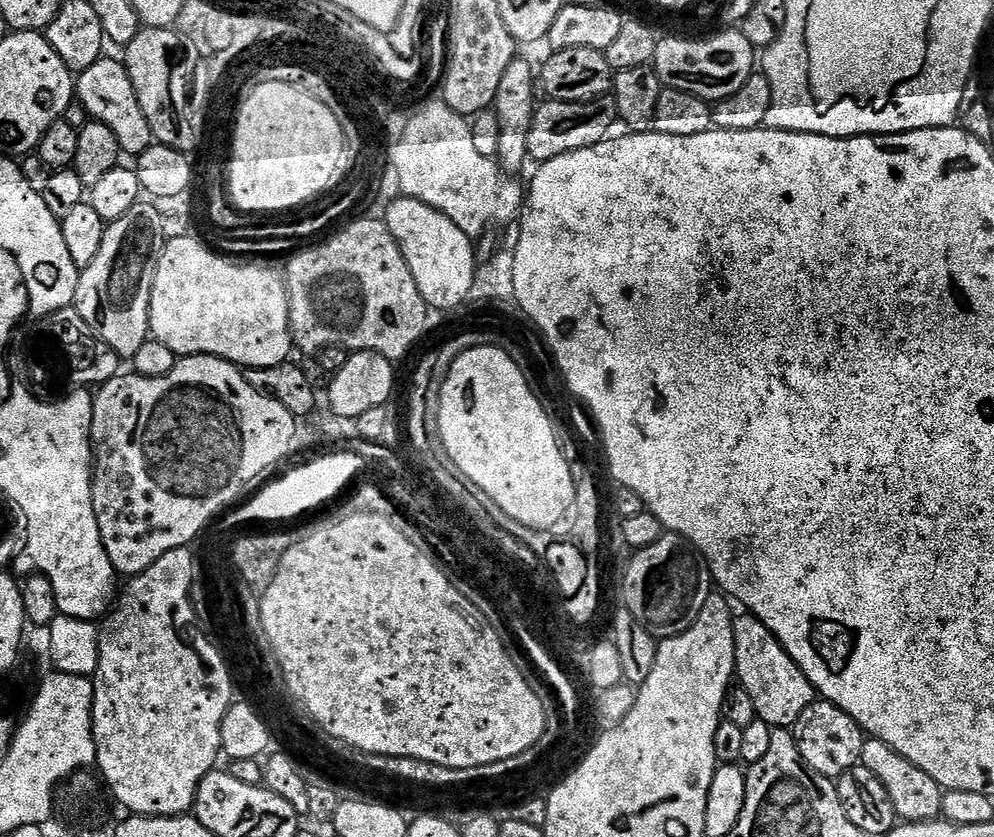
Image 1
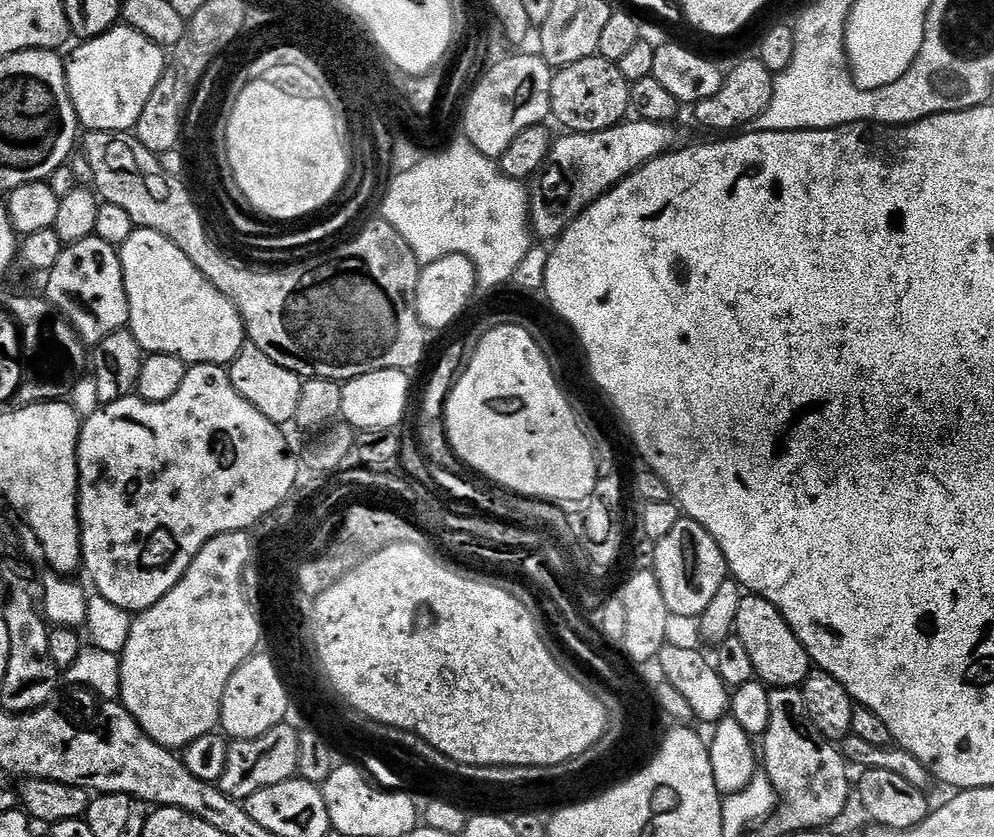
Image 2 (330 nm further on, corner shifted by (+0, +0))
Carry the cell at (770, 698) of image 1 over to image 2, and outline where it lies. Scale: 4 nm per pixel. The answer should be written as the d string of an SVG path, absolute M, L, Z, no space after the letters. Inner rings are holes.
M745 595L738 606L734 634L746 646L750 653L750 662L754 662L756 679L769 689L800 688L807 680L809 672L813 671L812 659L806 654L802 642L790 630L786 618L766 598Z

